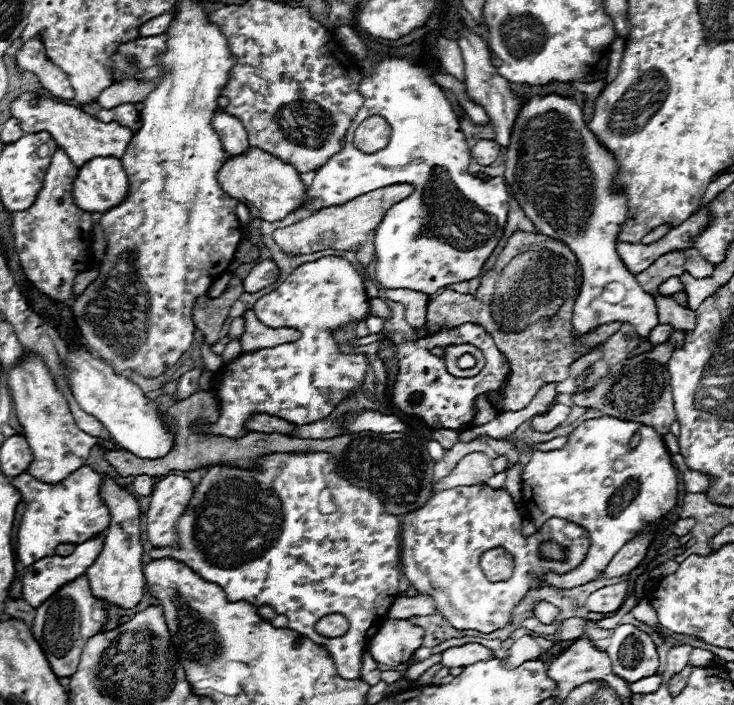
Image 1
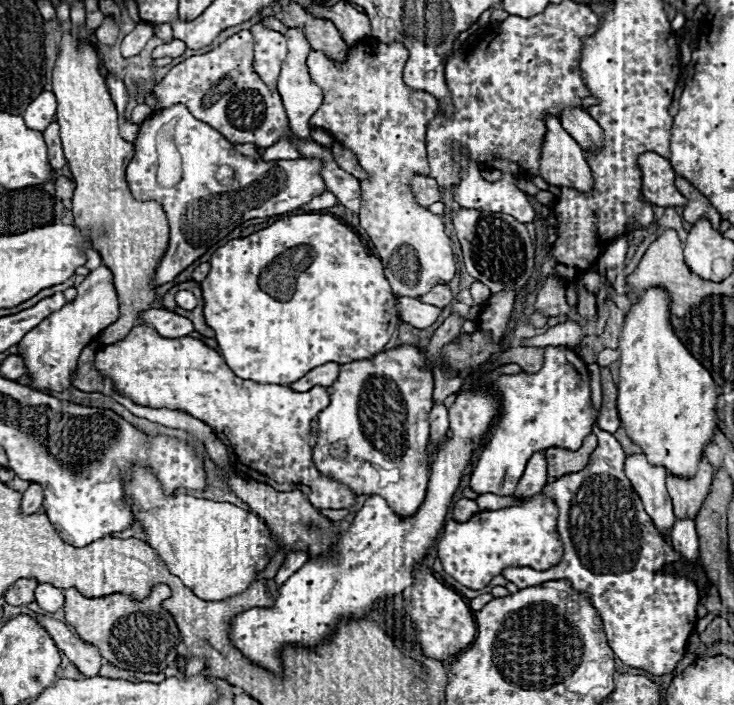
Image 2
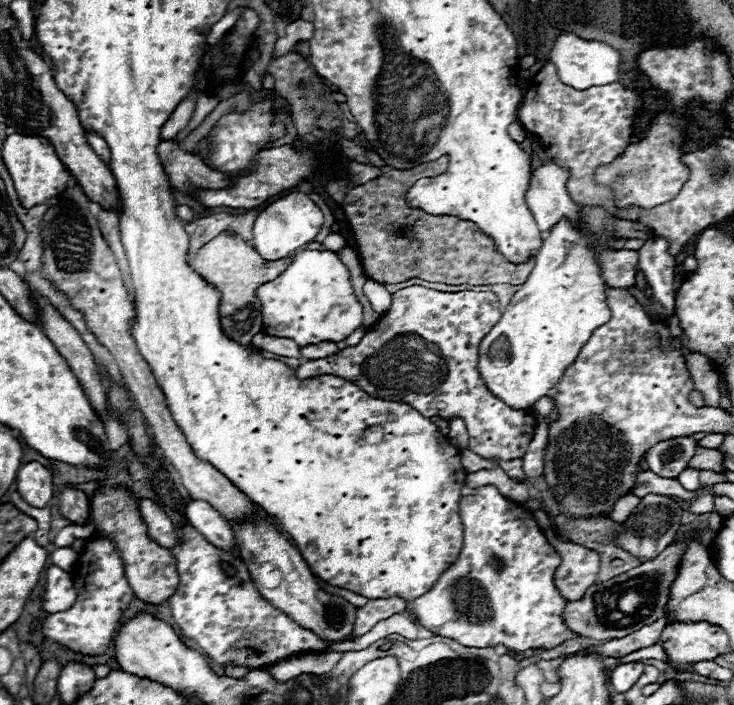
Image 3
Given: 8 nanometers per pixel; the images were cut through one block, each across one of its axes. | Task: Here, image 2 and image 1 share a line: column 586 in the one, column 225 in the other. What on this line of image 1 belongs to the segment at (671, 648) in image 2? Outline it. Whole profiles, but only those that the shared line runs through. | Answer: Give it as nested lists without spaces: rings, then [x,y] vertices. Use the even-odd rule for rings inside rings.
[[[274,452],[274,454],[266,454],[258,458],[258,466],[260,470],[242,470],[242,468],[234,468],[234,466],[210,466],[204,474],[204,478],[200,480],[200,484],[194,488],[192,500],[184,512],[184,516],[178,520],[176,532],[178,532],[178,546],[164,546],[164,548],[152,548],[148,552],[150,558],[174,558],[178,562],[184,562],[190,570],[194,570],[196,574],[200,574],[206,582],[218,584],[226,598],[230,602],[248,602],[256,608],[260,606],[272,606],[276,610],[276,614],[284,614],[288,616],[288,628],[296,630],[304,636],[308,636],[312,642],[324,646],[334,664],[336,670],[342,678],[346,680],[356,680],[360,678],[360,670],[362,670],[362,652],[364,648],[370,644],[372,636],[378,632],[378,628],[386,622],[388,610],[392,606],[392,602],[398,596],[398,580],[400,580],[400,522],[394,514],[386,514],[384,504],[380,502],[378,494],[360,486],[350,484],[346,478],[342,478],[336,472],[336,460],[332,454],[328,452]],[[326,614],[342,614],[344,618],[348,618],[350,622],[350,630],[342,636],[342,638],[324,638],[314,630],[314,624],[326,616]]]

